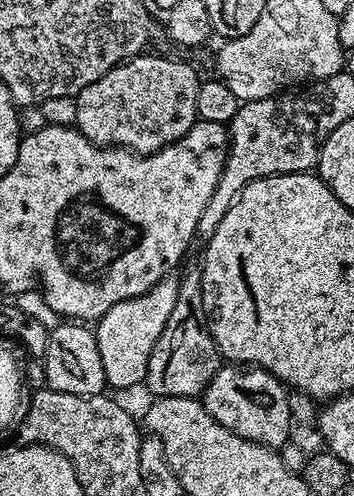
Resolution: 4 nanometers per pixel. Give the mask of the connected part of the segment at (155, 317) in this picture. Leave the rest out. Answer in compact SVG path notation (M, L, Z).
M168 275L144 294L116 302L112 310L97 320L93 333L100 350L100 362L104 362L106 382L111 389L130 388L133 384L141 385L145 381L152 346L160 342L160 334L164 334L164 326L176 306L178 281L177 275Z

